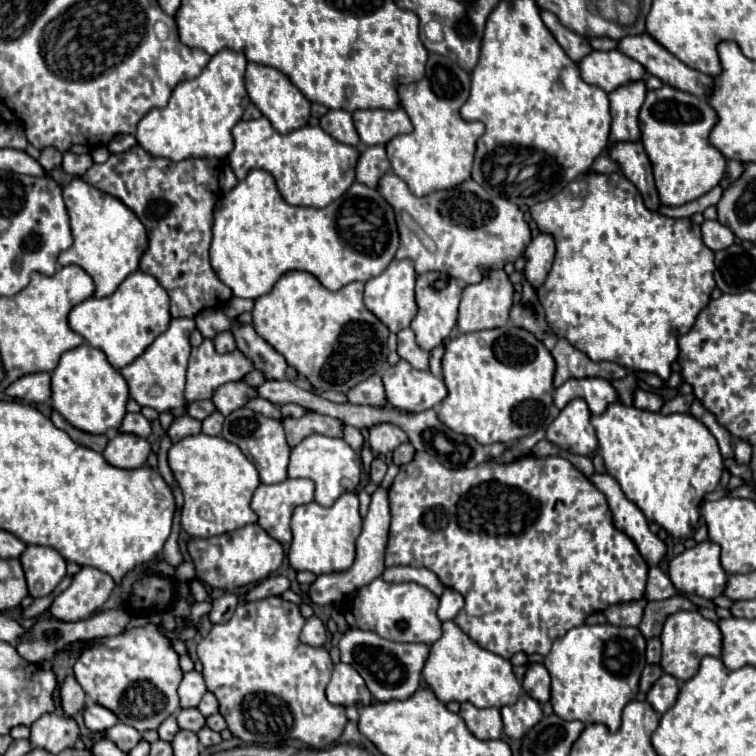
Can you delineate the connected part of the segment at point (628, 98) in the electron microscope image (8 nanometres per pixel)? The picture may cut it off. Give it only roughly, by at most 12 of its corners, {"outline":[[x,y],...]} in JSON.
{"outline":[[645,81],[609,93],[615,141],[641,139],[637,115],[647,93]]}

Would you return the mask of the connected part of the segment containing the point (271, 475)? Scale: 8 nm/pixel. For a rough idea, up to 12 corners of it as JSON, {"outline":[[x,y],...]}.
{"outline":[[247,407],[225,417],[223,439],[257,467],[261,483],[287,479],[281,421]]}

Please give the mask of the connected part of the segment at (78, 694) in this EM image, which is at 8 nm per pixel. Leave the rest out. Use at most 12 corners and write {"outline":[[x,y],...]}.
{"outline":[[73,675],[59,689],[69,717],[85,707],[87,695]]}

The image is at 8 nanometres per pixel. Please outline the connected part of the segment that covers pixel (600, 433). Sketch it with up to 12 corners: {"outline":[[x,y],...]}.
{"outline":[[691,413],[593,415],[607,473],[647,521],[689,537],[721,481]]}

